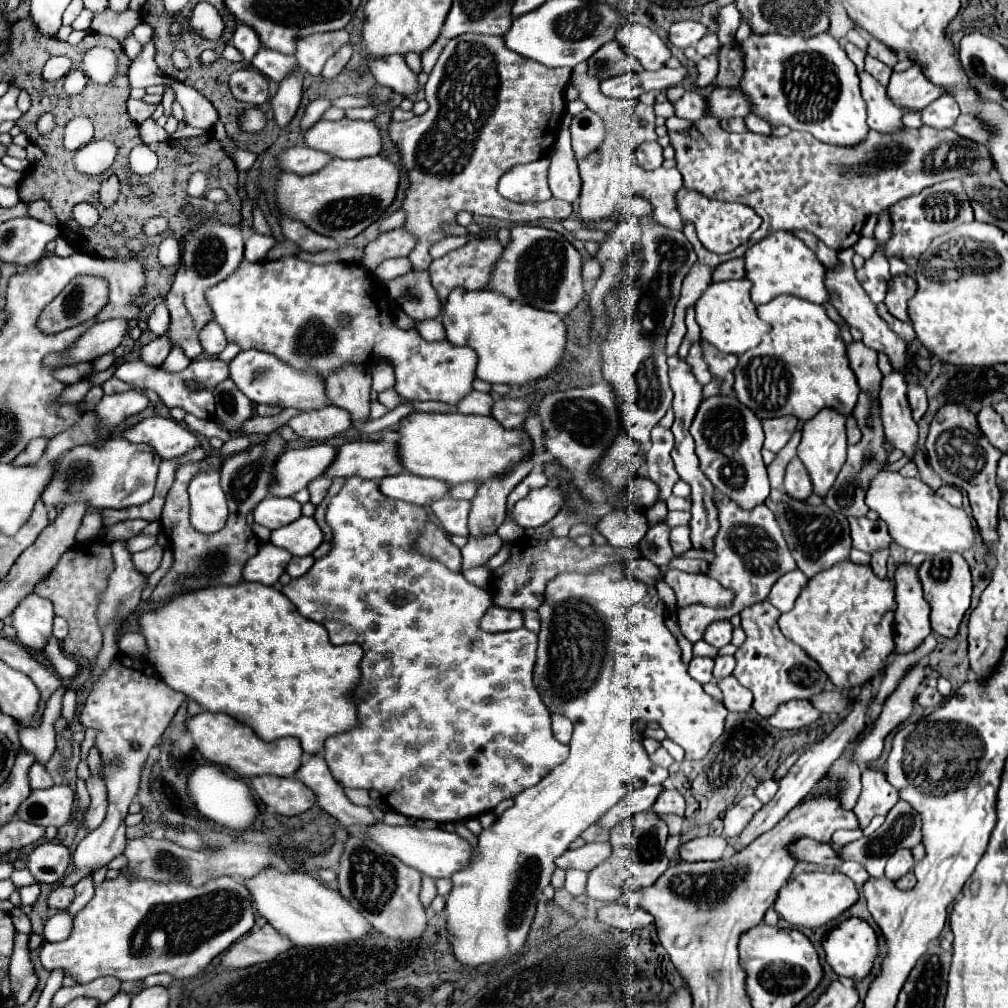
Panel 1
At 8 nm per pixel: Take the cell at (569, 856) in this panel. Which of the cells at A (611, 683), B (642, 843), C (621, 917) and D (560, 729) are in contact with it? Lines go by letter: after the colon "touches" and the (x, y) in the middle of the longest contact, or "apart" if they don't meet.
A: touches (559, 856)
B: touches (604, 859)
C: apart
D: apart

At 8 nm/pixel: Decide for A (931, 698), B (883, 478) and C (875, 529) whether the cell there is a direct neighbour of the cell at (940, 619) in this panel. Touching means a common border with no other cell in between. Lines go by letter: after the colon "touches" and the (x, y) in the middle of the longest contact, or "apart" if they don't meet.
A: apart
B: touches (943, 552)
C: apart

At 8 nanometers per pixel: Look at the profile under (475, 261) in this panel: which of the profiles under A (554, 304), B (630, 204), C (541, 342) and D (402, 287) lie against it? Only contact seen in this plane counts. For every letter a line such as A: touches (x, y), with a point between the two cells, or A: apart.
A: touches (494, 269)
B: apart
C: touches (464, 288)
D: touches (433, 287)

